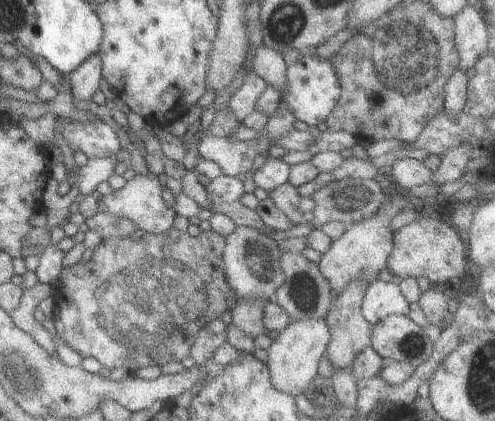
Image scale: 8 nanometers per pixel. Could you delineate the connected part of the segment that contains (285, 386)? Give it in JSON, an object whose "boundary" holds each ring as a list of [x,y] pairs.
{"boundary":[[[323,318],[291,320],[266,348],[265,363],[270,374],[271,386],[292,397],[301,395],[315,378],[319,358],[324,355],[329,337],[330,334]]]}

